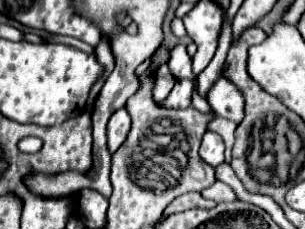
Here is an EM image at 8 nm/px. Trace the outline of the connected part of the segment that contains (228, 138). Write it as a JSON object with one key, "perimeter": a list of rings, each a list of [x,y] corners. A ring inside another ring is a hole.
{"perimeter":[[[216,117],[210,125],[208,125],[210,131],[216,131],[225,144],[225,162],[230,163],[232,160],[232,149],[234,147],[234,131],[236,131],[236,123],[234,121],[228,121],[224,117]]]}

